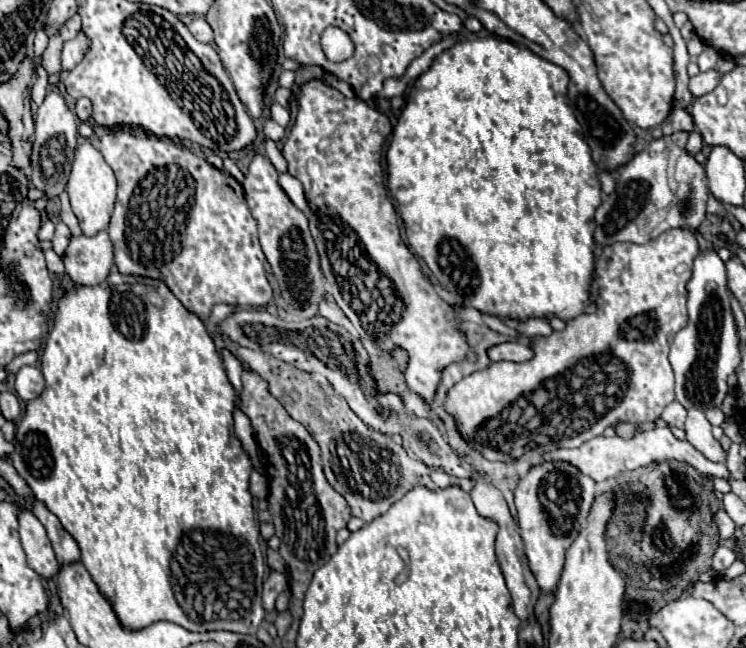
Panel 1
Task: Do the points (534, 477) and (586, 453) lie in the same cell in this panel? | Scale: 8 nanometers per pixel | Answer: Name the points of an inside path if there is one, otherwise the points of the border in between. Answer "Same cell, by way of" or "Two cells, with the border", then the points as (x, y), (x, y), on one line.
Two cells, with the border (541, 462), (553, 460), (567, 461), (576, 466), (584, 475), (590, 476), (598, 485)

